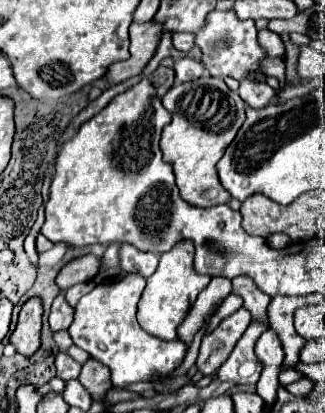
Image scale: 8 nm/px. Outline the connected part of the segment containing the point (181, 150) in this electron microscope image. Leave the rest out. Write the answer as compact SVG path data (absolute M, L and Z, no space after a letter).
M200 77L198 81L174 85L162 105L172 113L172 121L164 127L160 149L176 175L176 185L186 203L194 207L214 207L230 201L230 193L222 187L216 175L216 163L236 137L244 123L246 103L236 91L230 91L222 79Z

